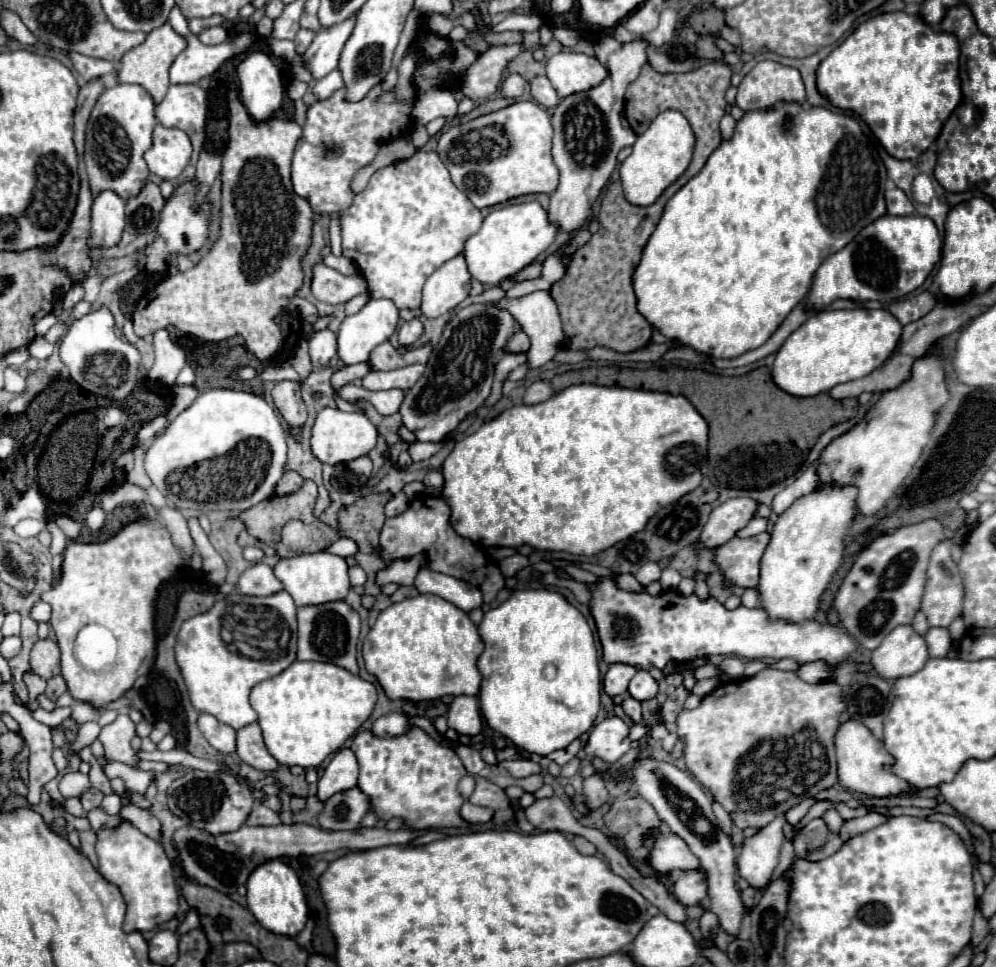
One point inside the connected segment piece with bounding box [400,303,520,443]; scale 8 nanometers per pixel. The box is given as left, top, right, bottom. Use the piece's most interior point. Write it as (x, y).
(458, 378)

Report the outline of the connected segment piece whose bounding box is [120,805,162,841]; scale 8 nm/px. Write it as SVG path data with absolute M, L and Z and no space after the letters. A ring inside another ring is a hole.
M124 805L120 809L120 815L128 821L132 821L142 833L146 833L148 837L160 841L160 835L162 835L162 825L160 821L150 813L150 811L144 811L144 809L138 809L134 805Z

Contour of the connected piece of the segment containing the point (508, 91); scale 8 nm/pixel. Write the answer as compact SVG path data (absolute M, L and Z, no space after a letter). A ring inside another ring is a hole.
M510 73L504 79L500 91L502 91L502 97L506 97L506 99L518 99L522 95L524 87L526 87L526 81L518 73Z

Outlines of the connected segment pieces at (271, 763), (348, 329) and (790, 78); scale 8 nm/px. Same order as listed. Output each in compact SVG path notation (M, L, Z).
M252 723L252 725L238 729L238 749L236 749L236 753L240 755L240 759L244 763L248 763L250 767L254 767L258 771L272 773L280 767L278 761L268 753L258 723Z
M370 299L356 315L350 315L340 323L340 329L338 329L338 357L346 365L368 361L372 349L392 337L392 333L398 327L398 319L400 319L400 315L398 315L398 307L394 305L394 301Z
M760 61L738 85L736 105L742 111L768 109L776 101L806 103L800 71L776 61Z

